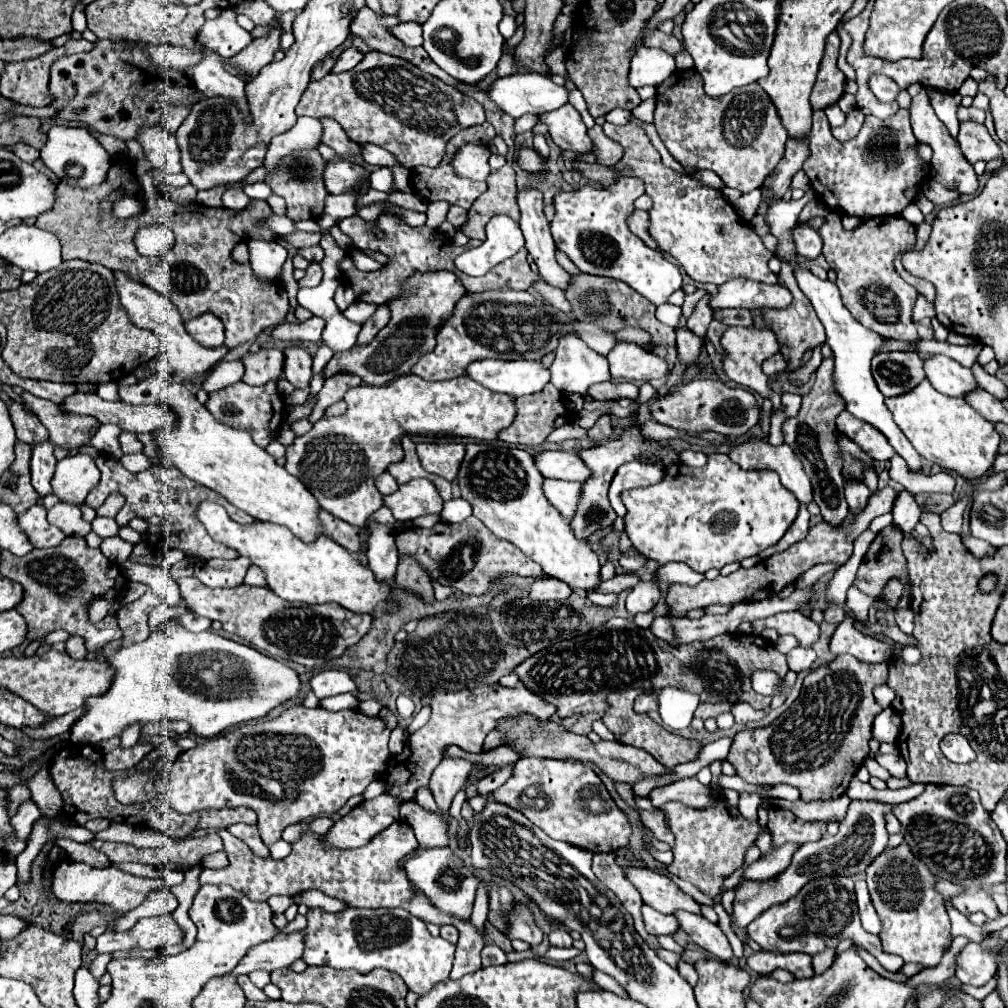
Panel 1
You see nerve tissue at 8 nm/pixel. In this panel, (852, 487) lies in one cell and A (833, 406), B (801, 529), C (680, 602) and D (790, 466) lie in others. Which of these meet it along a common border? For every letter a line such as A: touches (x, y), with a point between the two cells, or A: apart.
A: touches (844, 494)
B: apart
C: touches (862, 508)
D: apart

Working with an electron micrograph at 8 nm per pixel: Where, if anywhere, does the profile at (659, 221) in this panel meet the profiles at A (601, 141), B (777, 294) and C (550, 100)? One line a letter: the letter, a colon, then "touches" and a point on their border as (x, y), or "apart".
A: touches (614, 141)
B: touches (748, 279)
C: apart

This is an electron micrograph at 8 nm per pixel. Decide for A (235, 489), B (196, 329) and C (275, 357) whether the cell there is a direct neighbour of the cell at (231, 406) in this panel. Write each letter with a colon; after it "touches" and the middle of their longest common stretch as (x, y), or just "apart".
A: touches (234, 427)
B: apart
C: touches (258, 385)

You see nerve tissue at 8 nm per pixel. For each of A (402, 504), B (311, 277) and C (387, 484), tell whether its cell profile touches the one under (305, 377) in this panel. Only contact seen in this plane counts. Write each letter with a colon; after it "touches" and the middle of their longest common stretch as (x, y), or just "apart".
A: apart
B: apart
C: apart

